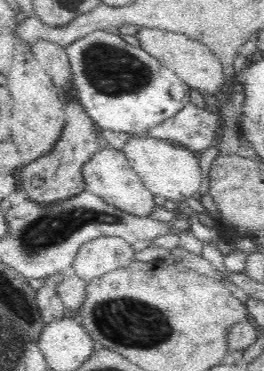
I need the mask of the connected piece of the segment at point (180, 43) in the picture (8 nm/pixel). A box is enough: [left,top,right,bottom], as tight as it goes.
[136,28,224,94]

